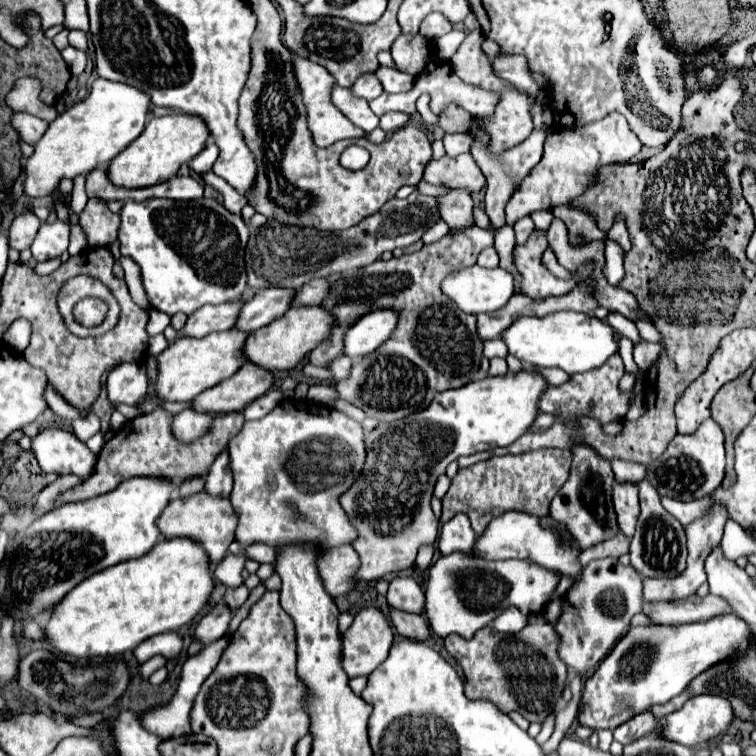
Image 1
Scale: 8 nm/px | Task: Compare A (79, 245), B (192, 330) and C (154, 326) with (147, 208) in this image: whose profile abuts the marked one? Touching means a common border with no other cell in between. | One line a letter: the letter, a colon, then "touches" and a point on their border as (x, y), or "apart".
A: apart
B: touches (215, 304)
C: touches (161, 311)

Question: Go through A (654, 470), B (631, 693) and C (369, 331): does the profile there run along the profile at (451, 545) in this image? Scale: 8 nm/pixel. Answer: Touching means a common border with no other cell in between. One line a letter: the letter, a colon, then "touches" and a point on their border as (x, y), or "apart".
A: apart
B: apart
C: apart

